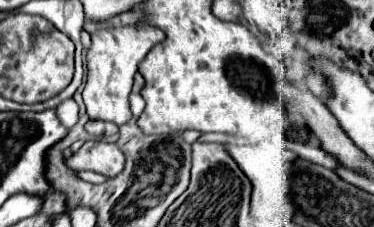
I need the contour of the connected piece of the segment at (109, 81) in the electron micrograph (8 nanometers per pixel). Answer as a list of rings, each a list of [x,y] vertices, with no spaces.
[[[128,24],[118,28],[102,28],[92,34],[92,48],[88,50],[86,62],[88,62],[88,78],[84,86],[84,104],[90,120],[104,120],[104,122],[116,122],[122,126],[126,120],[130,120],[130,106],[128,96],[132,90],[132,80],[138,70],[140,60],[148,54],[152,46],[162,42],[166,34],[150,24]]]

